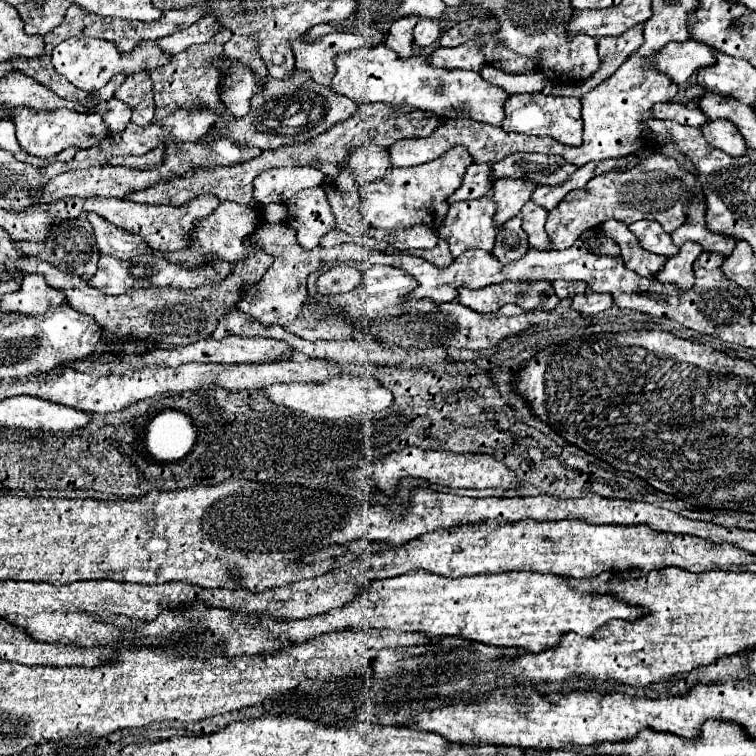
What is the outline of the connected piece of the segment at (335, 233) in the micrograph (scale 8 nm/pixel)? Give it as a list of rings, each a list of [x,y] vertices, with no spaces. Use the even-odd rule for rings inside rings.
[[[332,230],[332,232],[328,232],[322,240],[320,240],[320,244],[324,246],[324,248],[332,248],[332,246],[338,246],[338,244],[344,244],[344,242],[362,242],[362,238],[356,238],[356,236],[348,236],[348,234],[344,234],[344,232],[340,232],[340,230]]]

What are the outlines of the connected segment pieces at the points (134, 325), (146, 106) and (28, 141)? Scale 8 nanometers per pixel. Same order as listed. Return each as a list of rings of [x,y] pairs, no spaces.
[[[250,244],[246,246],[248,246],[248,258],[234,262],[234,272],[224,282],[216,286],[202,286],[196,290],[176,290],[168,286],[168,288],[146,288],[146,290],[140,288],[140,290],[128,290],[126,294],[120,294],[120,296],[108,296],[98,288],[92,288],[80,276],[60,272],[58,268],[34,256],[24,256],[24,258],[18,258],[16,262],[8,262],[6,270],[18,272],[20,276],[42,274],[50,288],[64,290],[64,298],[70,308],[82,314],[94,316],[104,330],[120,338],[142,338],[142,340],[156,340],[156,342],[180,346],[180,344],[192,344],[192,342],[210,338],[218,326],[218,320],[228,316],[228,312],[240,300],[242,286],[258,282],[274,262],[274,258],[268,256],[264,250],[258,250]]]
[[[148,72],[126,76],[124,84],[116,90],[114,96],[132,108],[132,122],[152,122],[154,96]]]
[[[16,108],[12,122],[16,124],[20,146],[28,154],[40,156],[40,158],[56,156],[66,148],[92,148],[92,146],[98,146],[98,142],[108,136],[108,126],[96,112],[82,114],[82,112],[68,110],[68,108],[60,108],[52,112],[34,112],[28,108]]]

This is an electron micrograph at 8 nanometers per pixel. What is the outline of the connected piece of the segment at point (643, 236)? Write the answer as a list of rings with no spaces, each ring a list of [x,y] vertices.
[[[640,220],[640,222],[634,222],[630,226],[632,234],[638,238],[640,246],[648,252],[654,252],[654,254],[662,254],[666,258],[670,256],[676,256],[680,252],[680,248],[672,242],[672,236],[666,234],[662,230],[662,226],[658,222],[652,222],[652,220]]]

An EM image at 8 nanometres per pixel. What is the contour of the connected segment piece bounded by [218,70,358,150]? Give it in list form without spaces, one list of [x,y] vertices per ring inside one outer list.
[[[294,72],[292,78],[276,80],[270,78],[262,94],[252,98],[250,112],[246,118],[234,118],[220,136],[228,136],[238,144],[252,144],[260,150],[274,150],[278,146],[288,146],[292,142],[306,142],[334,124],[348,120],[358,110],[358,104],[346,96],[336,94],[330,86],[320,86],[304,72]]]

